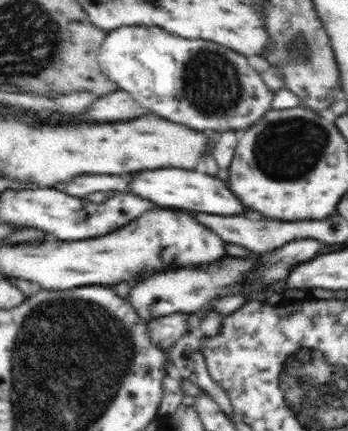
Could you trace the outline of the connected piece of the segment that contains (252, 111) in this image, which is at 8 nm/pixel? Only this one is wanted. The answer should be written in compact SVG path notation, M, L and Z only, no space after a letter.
M121 26L105 34L96 56L101 71L119 90L131 94L151 113L198 132L208 132L205 129L215 129L219 133L247 129L272 109L275 91L265 86L261 75L249 65L245 55L211 41L189 41L175 37L159 26Z

